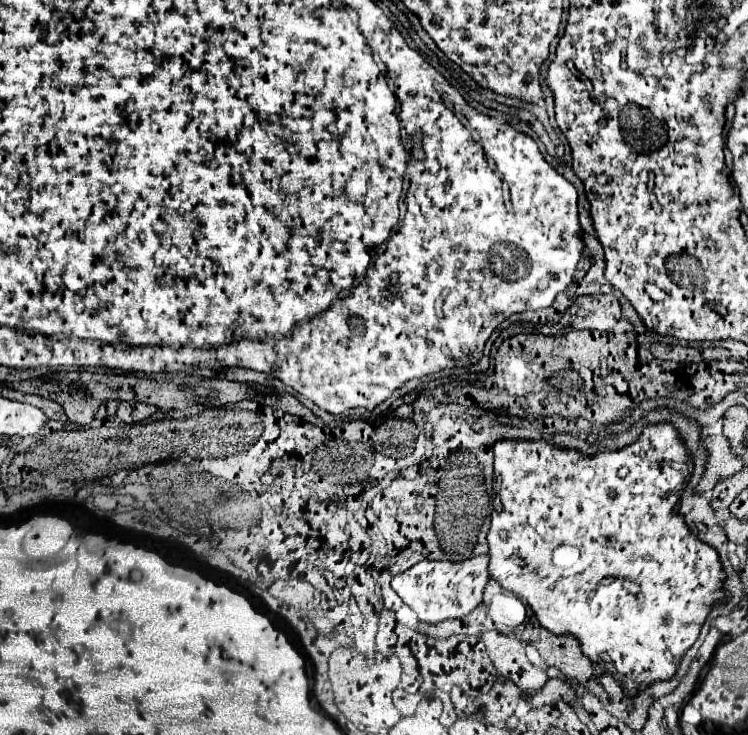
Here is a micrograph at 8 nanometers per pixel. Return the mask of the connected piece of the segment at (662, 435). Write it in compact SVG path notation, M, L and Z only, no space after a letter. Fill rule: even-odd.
M661 422L661 424L649 424L643 428L641 436L637 442L615 450L615 452L597 452L593 456L583 454L579 450L571 448L559 448L551 442L535 442L535 440L497 440L495 442L495 474L499 474L501 488L499 488L499 498L501 498L501 512L493 512L491 516L491 528L487 534L489 542L489 576L501 584L503 590L509 590L523 600L527 600L529 608L537 616L539 624L547 628L553 634L569 634L575 636L581 644L581 652L593 662L593 678L601 676L601 664L605 664L605 654L609 656L609 662L617 674L629 678L631 682L621 682L623 692L627 696L637 696L643 692L647 686L651 686L657 680L669 680L677 672L685 652L695 644L699 638L701 626L713 606L725 604L727 596L723 590L725 584L725 570L719 560L719 554L715 548L709 544L701 542L691 528L685 522L685 516L677 512L681 494L689 482L691 470L693 470L693 458L687 452L685 440L679 436L677 428L671 422ZM603 578L609 578L605 584L600 584Z

